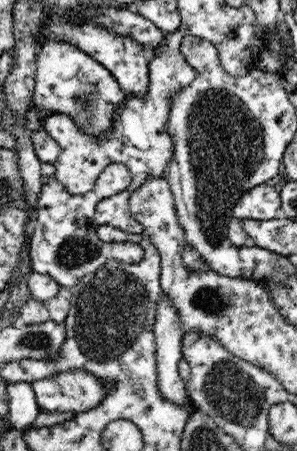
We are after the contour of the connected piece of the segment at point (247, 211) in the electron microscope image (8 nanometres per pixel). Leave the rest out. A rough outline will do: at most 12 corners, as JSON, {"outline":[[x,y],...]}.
{"outline":[[263,183],[241,196],[232,216],[271,220],[280,206],[273,183]]}

